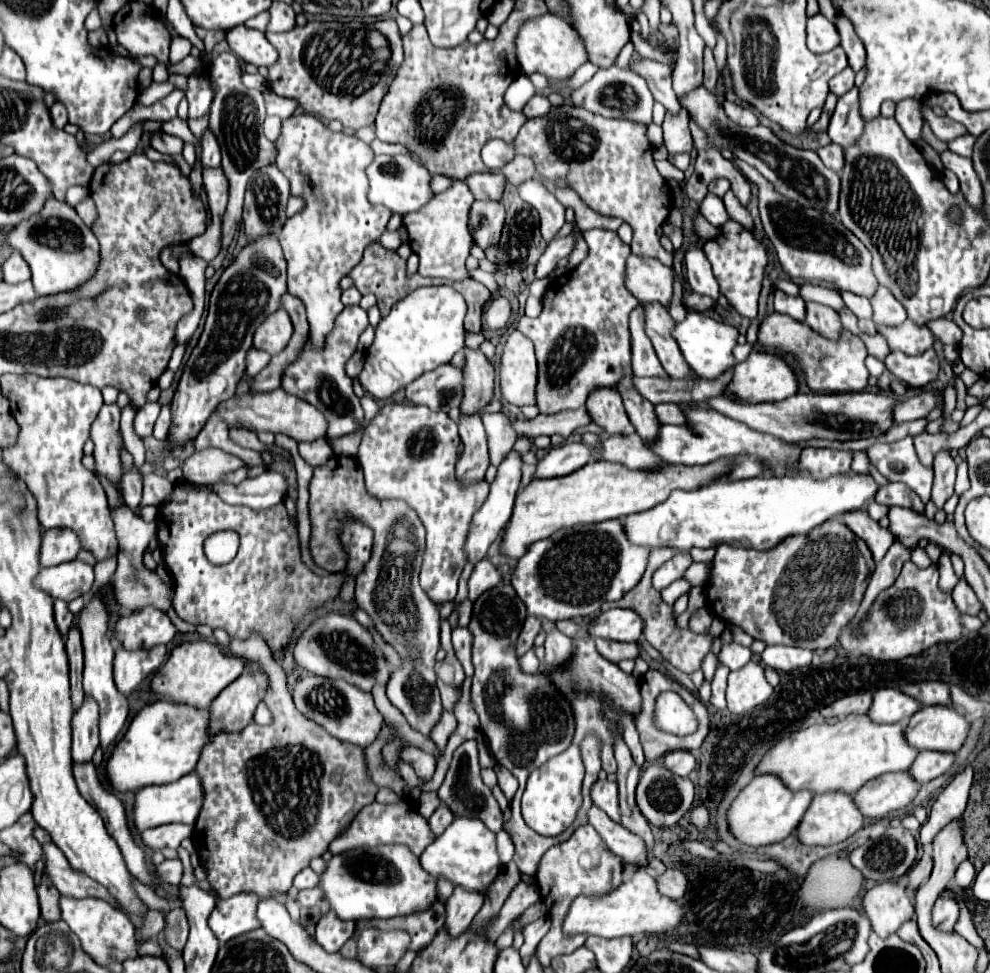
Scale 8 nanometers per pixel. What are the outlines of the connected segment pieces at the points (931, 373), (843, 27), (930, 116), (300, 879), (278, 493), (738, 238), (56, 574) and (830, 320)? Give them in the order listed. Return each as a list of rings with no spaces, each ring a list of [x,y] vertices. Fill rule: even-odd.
[[[932,348],[920,356],[906,356],[902,352],[892,352],[888,354],[884,364],[898,380],[914,388],[924,388],[926,384],[936,380],[940,372],[940,362]]]
[[[838,16],[838,22],[836,22],[836,28],[840,32],[840,38],[842,38],[842,48],[848,56],[848,64],[854,72],[860,72],[866,64],[866,52],[864,52],[864,46],[860,42],[860,38],[856,36],[852,24],[844,18],[844,16]]]
[[[922,104],[922,118],[924,118],[924,122],[930,124],[932,132],[944,142],[950,142],[950,140],[966,134],[966,128],[962,128],[962,124],[946,118],[946,116],[944,118],[936,116],[928,104]]]
[[[304,868],[296,878],[294,878],[294,888],[314,888],[318,884],[318,874],[312,868]]]
[[[264,472],[256,478],[244,480],[238,486],[232,484],[210,484],[206,490],[218,494],[228,504],[242,504],[252,510],[266,510],[284,502],[288,494],[286,478],[278,472]]]
[[[730,219],[720,227],[721,234],[716,240],[708,240],[702,248],[712,264],[712,272],[720,284],[720,292],[726,296],[728,304],[744,318],[754,320],[758,316],[758,296],[762,288],[762,276],[766,266],[766,248],[746,230],[742,224]]]
[[[72,560],[70,564],[58,564],[54,568],[42,568],[36,584],[44,592],[50,592],[52,598],[70,602],[92,592],[94,568],[82,560]]]
[[[806,302],[806,324],[818,332],[822,338],[838,342],[842,336],[842,322],[838,312],[834,312],[828,306],[816,304],[816,302]]]

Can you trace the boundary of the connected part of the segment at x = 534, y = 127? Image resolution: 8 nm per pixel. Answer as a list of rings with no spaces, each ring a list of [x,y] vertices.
[[[574,104],[552,106],[546,116],[530,118],[514,144],[492,140],[482,148],[482,160],[490,168],[504,166],[514,154],[532,156],[536,172],[546,180],[568,180],[584,204],[592,210],[624,220],[634,230],[632,250],[640,256],[658,258],[664,266],[672,266],[674,254],[660,244],[658,228],[670,214],[670,188],[654,166],[652,144],[646,136],[648,126],[624,120],[604,118]]]

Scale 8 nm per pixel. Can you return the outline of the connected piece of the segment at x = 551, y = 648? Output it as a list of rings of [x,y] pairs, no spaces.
[[[542,620],[542,630],[546,632],[546,642],[544,642],[544,648],[546,648],[546,664],[562,664],[562,660],[566,656],[570,656],[570,644],[572,640],[566,638],[554,622],[548,622],[548,620]]]

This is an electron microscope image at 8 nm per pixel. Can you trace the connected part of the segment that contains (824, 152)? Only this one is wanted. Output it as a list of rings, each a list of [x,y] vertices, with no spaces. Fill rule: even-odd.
[[[828,144],[828,146],[824,146],[824,148],[818,150],[818,156],[820,156],[820,160],[822,160],[830,170],[840,172],[842,166],[844,166],[842,150],[844,150],[844,148],[838,146],[838,144]]]

